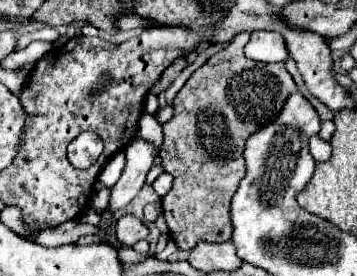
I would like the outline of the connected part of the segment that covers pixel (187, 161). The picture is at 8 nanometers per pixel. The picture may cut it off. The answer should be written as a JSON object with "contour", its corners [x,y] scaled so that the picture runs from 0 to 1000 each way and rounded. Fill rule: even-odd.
{"contour":[[[672,120],[655,134],[644,170],[611,185],[599,207],[583,214],[577,236],[566,236],[543,272],[515,301],[515,315],[487,351],[487,424],[459,453],[459,525],[448,547],[454,605],[465,627],[487,641],[482,685],[454,721],[459,743],[459,793],[476,830],[476,866],[515,909],[532,909],[555,873],[644,873],[650,866],[650,801],[644,801],[644,728],[661,699],[672,656],[683,649],[683,518],[689,504],[723,475],[739,446],[756,446],[784,388],[796,380],[796,359],[829,330],[829,301],[818,293],[812,264],[801,257],[796,228],[723,228],[683,199],[683,163],[695,156],[700,120]],[[560,417],[583,417],[588,453],[588,511],[594,540],[571,533],[571,496],[583,489],[571,446],[560,467]]]}

